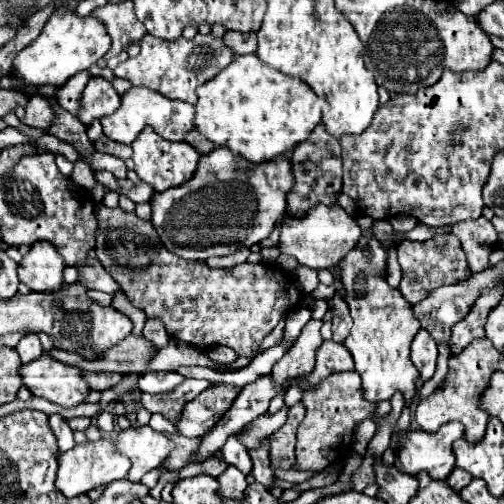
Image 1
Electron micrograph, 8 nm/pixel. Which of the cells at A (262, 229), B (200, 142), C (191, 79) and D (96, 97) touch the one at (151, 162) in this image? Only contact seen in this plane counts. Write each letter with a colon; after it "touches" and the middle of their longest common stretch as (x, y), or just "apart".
A: touches (183, 181)
B: touches (193, 147)
C: apart
D: apart

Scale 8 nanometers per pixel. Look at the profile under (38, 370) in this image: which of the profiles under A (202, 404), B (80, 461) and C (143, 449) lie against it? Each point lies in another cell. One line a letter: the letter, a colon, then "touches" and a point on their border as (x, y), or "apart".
A: apart
B: apart
C: apart

